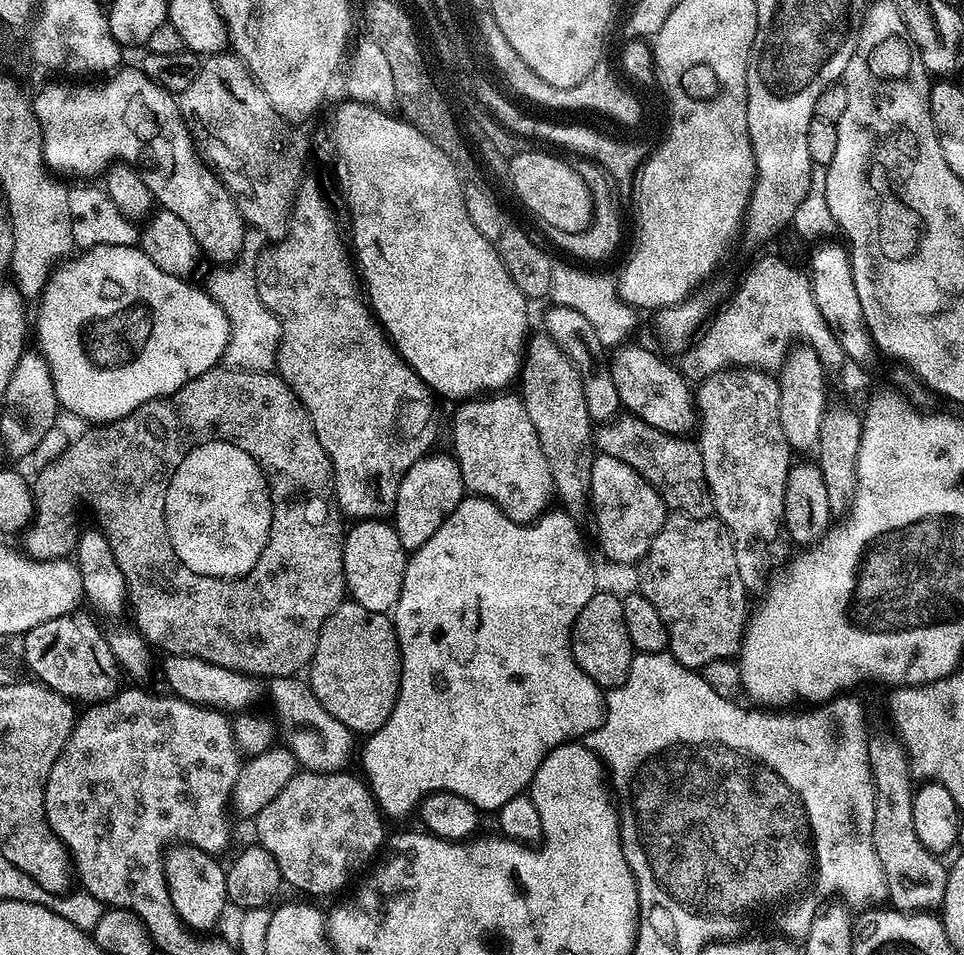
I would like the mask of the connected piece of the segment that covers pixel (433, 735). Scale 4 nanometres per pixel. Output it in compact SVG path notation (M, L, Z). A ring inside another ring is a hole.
M465 495L460 505L430 534L430 538L408 557L402 594L394 609L396 637L400 643L400 689L394 710L382 727L367 737L364 744L366 783L381 811L390 816L404 816L430 792L453 792L469 800L478 810L498 810L510 798L521 795L531 785L538 766L558 746L587 738L604 720L606 696L578 666L572 656L572 627L586 602L598 590L592 560L584 549L580 528L563 510L549 510L530 524L516 524L497 504L483 496Z

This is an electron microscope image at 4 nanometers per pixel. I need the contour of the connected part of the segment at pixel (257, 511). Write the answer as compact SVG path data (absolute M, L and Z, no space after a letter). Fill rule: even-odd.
M207 440L198 444L181 457L170 474L164 497L167 536L180 564L192 573L216 579L238 580L248 575L265 549L272 525L272 498L268 482L250 454L225 440Z

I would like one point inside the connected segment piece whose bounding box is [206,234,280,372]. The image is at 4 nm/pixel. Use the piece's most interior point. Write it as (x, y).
(253, 330)

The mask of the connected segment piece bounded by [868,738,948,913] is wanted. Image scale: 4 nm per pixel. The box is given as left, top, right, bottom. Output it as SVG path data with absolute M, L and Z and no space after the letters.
M874 738L869 741L868 761L872 766L872 781L876 787L872 845L886 882L887 899L898 912L931 913L944 903L948 868L937 853L926 850L922 842L918 842L918 834L914 831L914 776L910 771L906 749L899 739Z

